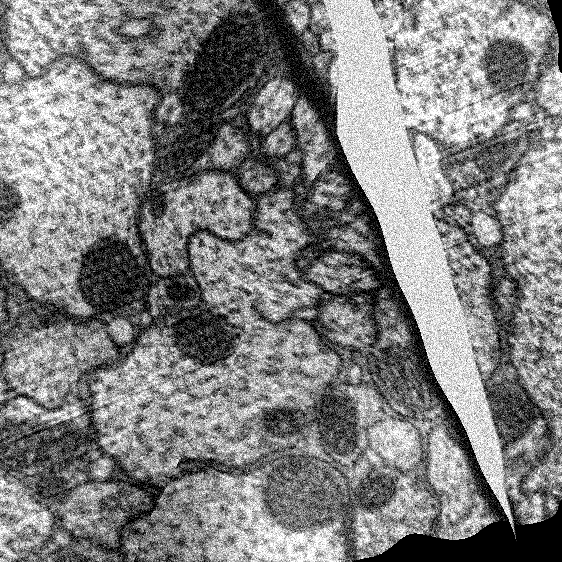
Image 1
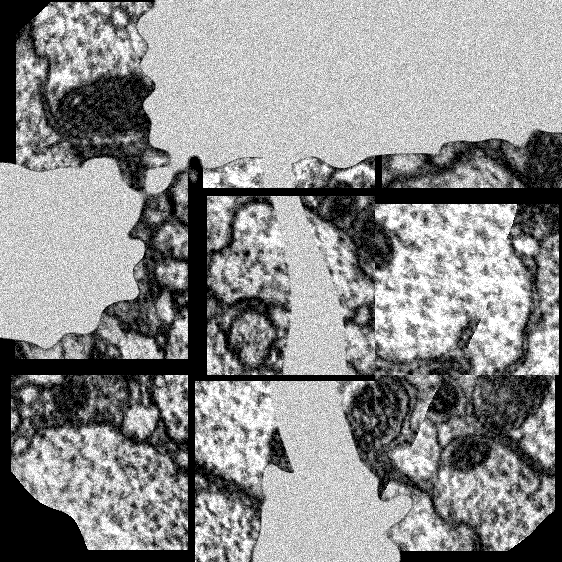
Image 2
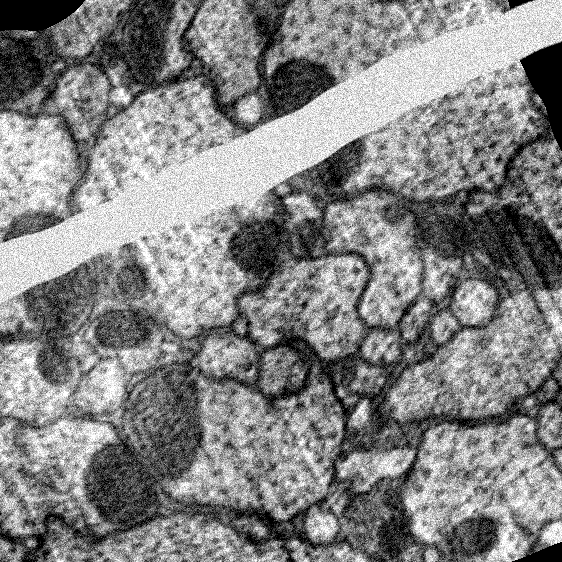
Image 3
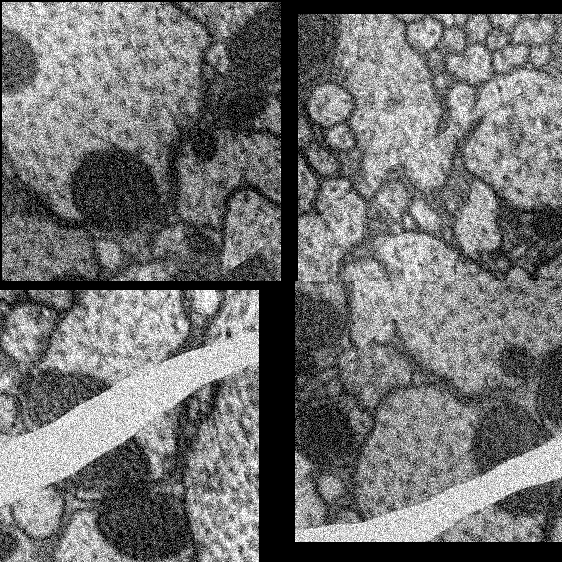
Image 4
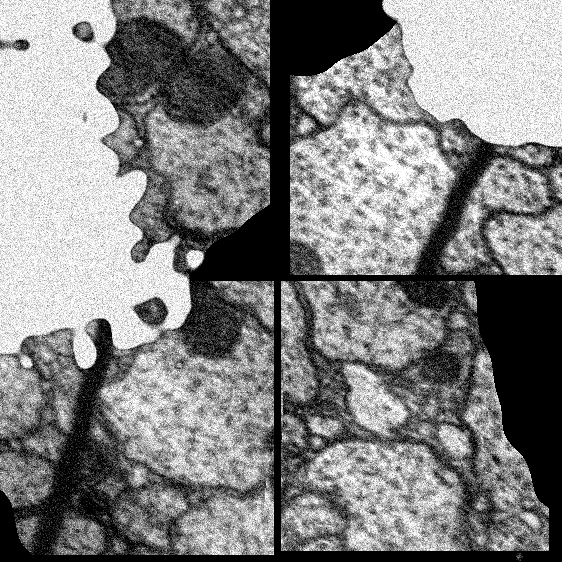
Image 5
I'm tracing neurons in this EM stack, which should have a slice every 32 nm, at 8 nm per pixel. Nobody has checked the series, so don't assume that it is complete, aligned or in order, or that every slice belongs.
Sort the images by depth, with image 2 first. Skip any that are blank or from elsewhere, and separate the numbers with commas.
2, 3, 1, 4, 5

